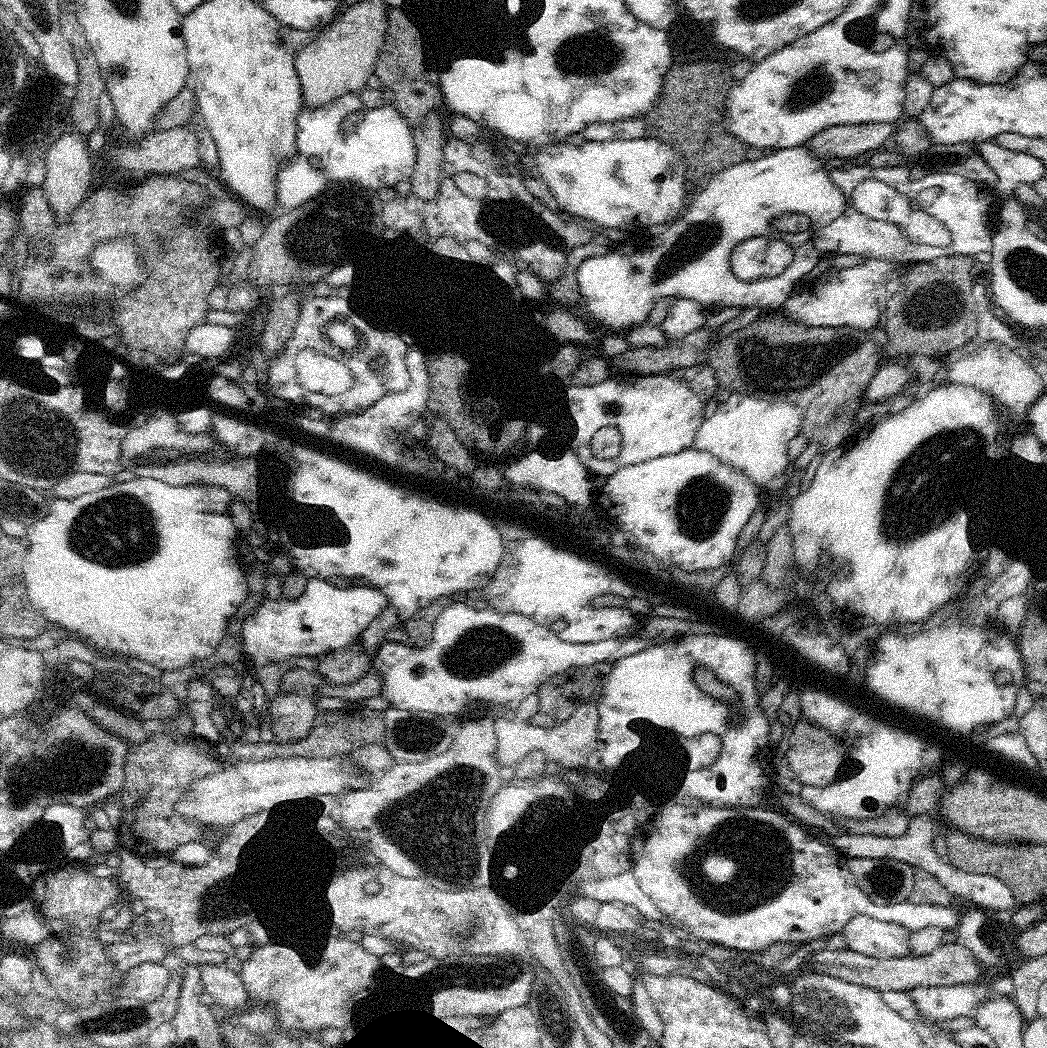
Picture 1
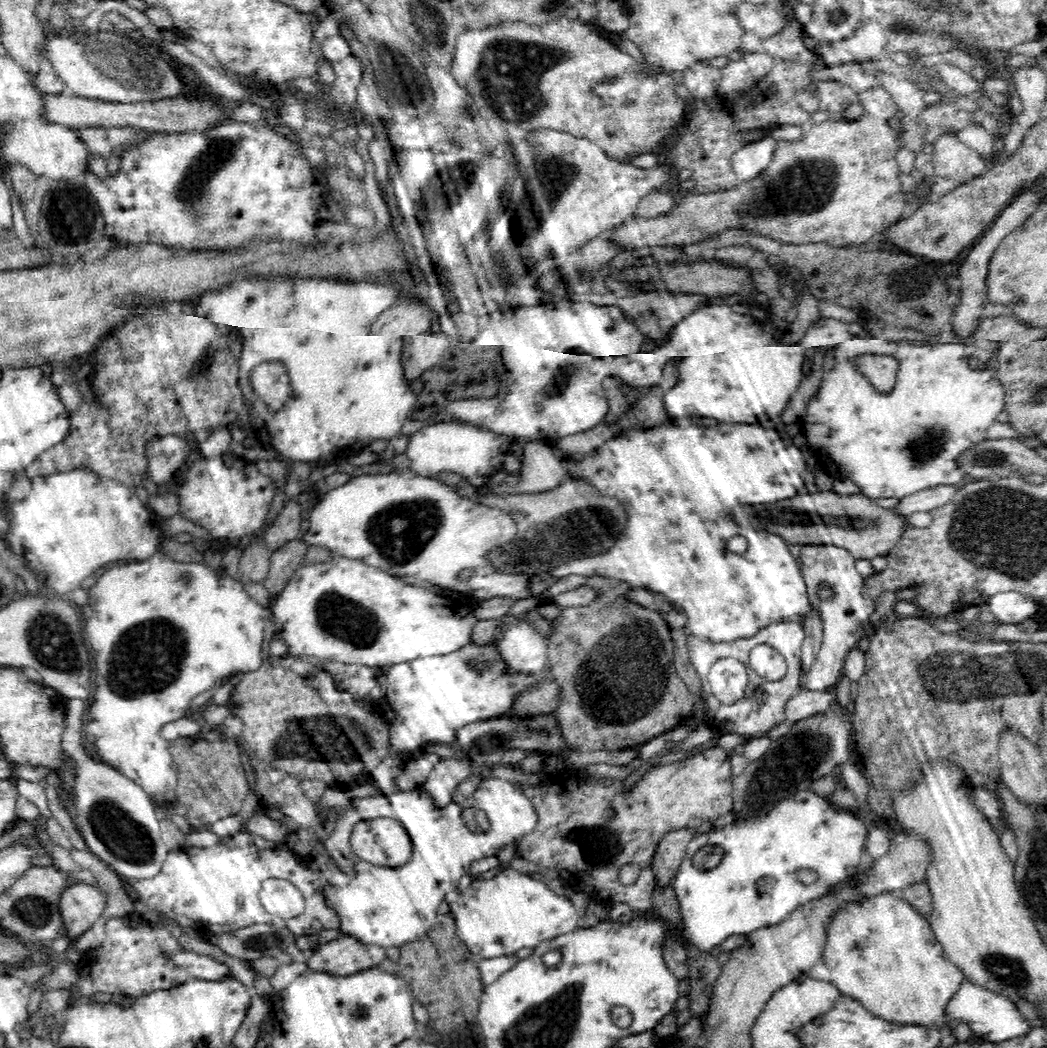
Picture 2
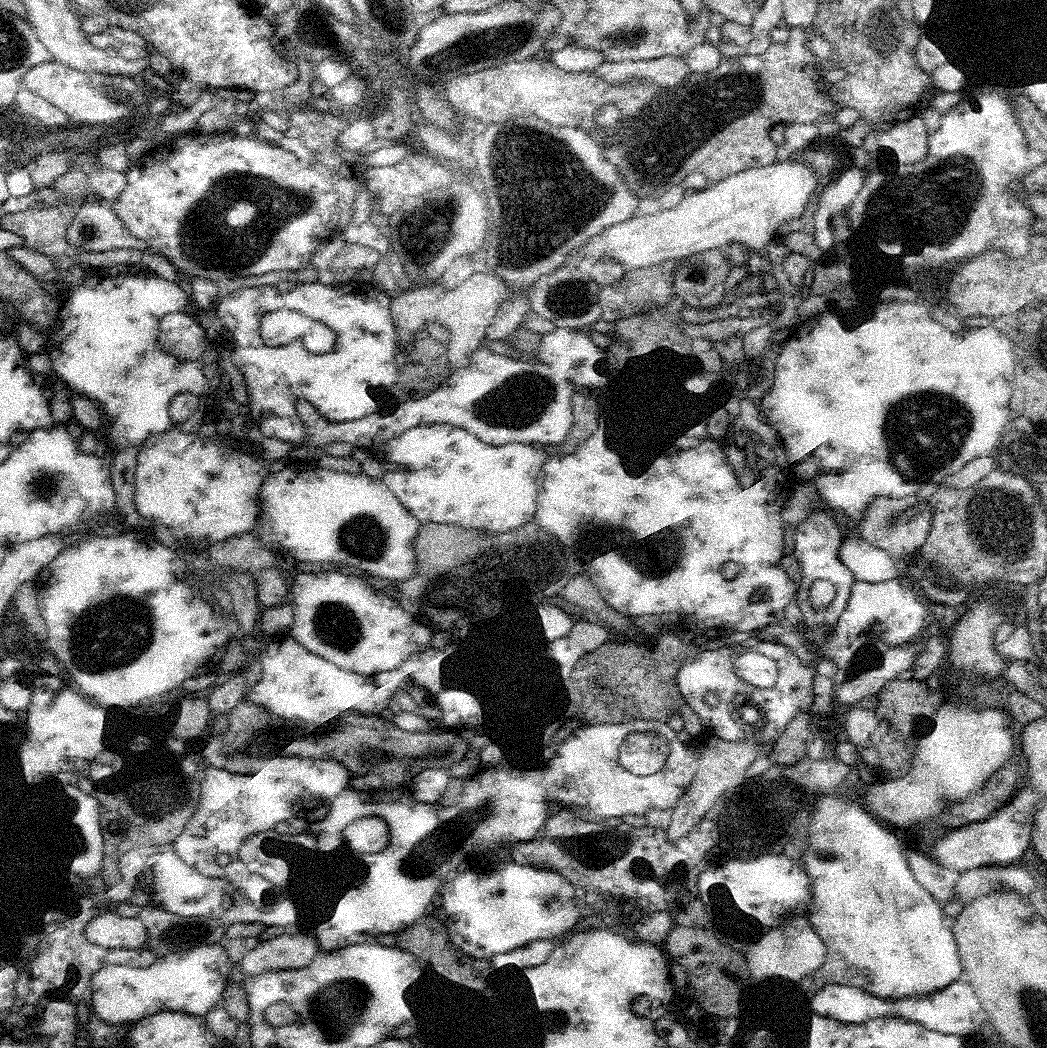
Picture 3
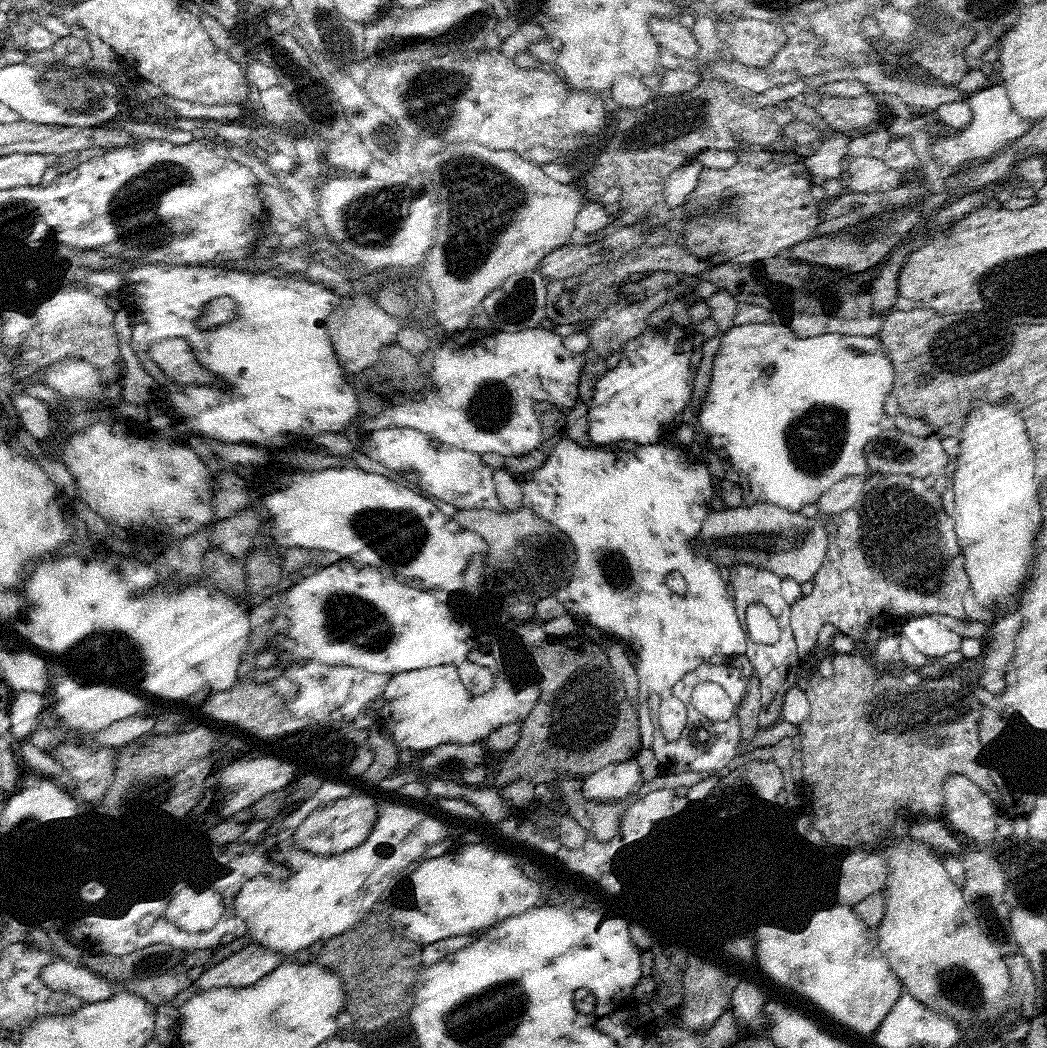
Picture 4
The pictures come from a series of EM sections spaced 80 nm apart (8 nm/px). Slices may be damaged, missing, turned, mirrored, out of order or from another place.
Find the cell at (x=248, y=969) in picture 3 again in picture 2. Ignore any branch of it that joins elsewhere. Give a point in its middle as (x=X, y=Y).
(x=345, y=956)

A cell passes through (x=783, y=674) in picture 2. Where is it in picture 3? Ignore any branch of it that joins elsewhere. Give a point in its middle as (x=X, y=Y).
(x=759, y=670)

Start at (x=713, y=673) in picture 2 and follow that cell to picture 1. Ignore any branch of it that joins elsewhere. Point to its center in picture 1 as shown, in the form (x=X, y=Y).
(x=405, y=507)

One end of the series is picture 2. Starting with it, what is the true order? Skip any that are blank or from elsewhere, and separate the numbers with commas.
2, 4, 1, 3

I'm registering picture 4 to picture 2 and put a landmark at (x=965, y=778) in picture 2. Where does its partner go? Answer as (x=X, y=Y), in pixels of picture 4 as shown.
(x=907, y=804)

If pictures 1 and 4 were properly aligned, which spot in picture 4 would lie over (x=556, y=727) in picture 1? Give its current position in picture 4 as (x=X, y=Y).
(x=383, y=334)

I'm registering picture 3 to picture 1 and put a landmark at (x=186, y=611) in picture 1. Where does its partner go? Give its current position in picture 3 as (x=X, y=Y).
(x=823, y=379)

